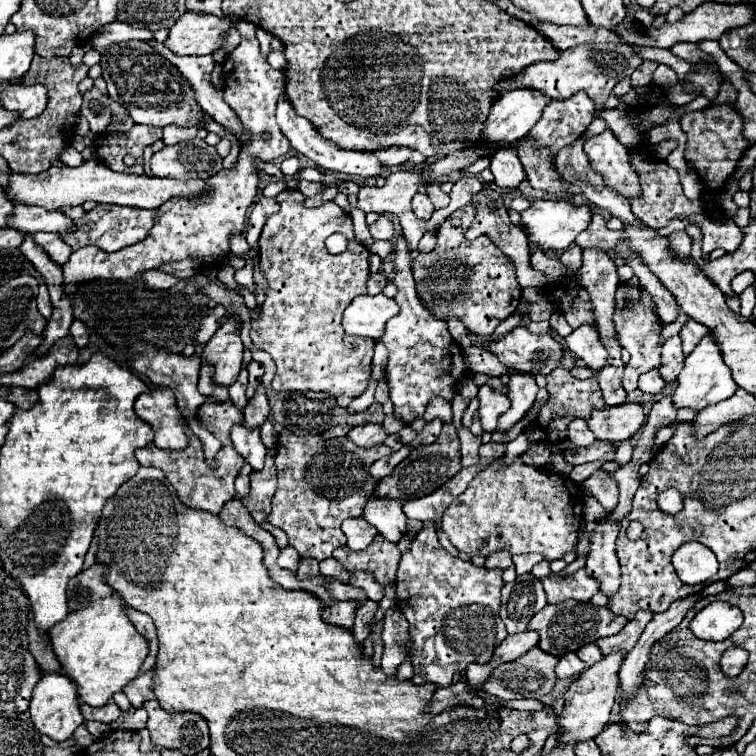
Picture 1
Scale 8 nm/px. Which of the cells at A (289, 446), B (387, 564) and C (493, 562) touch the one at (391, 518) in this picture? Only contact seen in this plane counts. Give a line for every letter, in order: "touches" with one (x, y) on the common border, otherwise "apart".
A: touches (365, 504)
B: touches (386, 538)
C: apart

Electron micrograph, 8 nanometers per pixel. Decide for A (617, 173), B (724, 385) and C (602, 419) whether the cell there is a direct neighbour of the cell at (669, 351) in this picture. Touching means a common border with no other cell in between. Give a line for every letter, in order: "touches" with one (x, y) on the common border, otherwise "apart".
A: apart
B: touches (681, 369)
C: apart

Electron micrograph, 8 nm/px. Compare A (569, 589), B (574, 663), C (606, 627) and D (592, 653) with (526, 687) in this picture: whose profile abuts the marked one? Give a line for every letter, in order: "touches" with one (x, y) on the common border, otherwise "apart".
A: apart
B: touches (554, 668)
C: touches (547, 652)
D: apart

